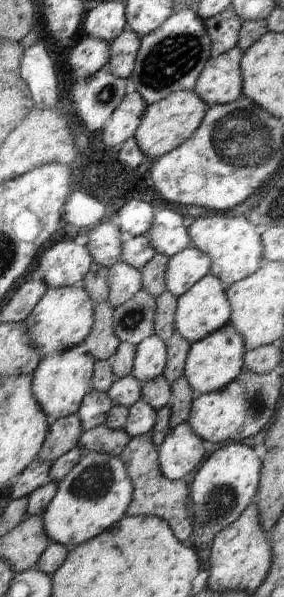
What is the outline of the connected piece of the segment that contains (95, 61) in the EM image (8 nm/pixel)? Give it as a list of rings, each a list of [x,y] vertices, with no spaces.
[[[83,35],[69,56],[73,80],[89,78],[108,64],[110,43]]]

